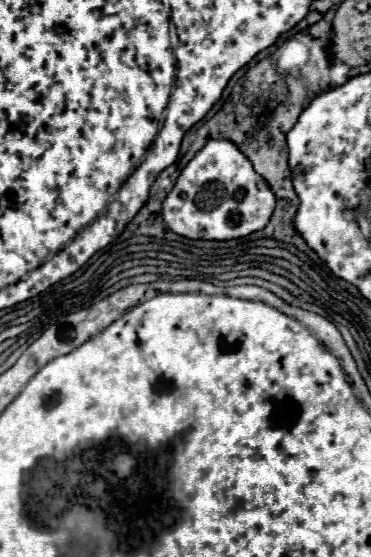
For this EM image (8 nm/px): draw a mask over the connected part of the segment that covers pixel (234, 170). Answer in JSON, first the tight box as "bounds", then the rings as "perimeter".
{"bounds":[162,140,276,240],"perimeter":[[[210,140],[178,176],[172,192],[166,196],[162,204],[162,218],[174,234],[180,234],[190,240],[234,240],[248,236],[256,230],[262,230],[272,216],[274,204],[276,204],[274,192],[270,190],[266,180],[254,172],[250,160],[236,148],[236,144],[228,140]]]}

